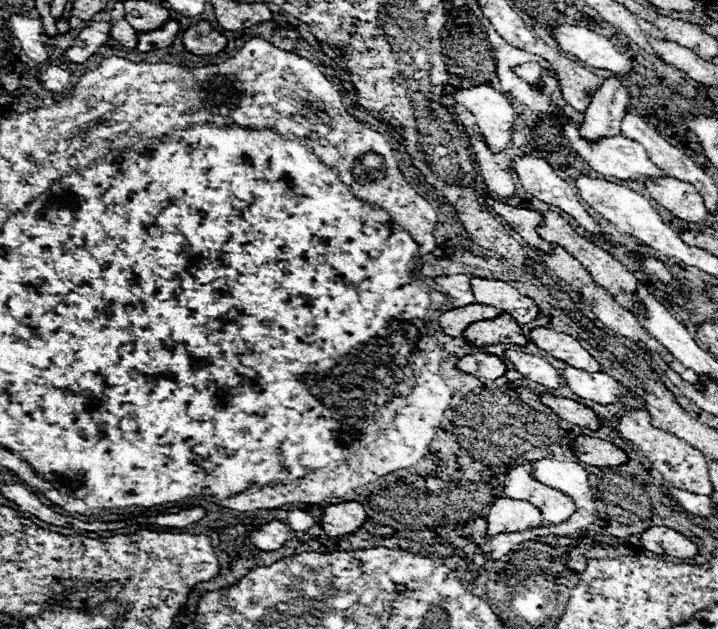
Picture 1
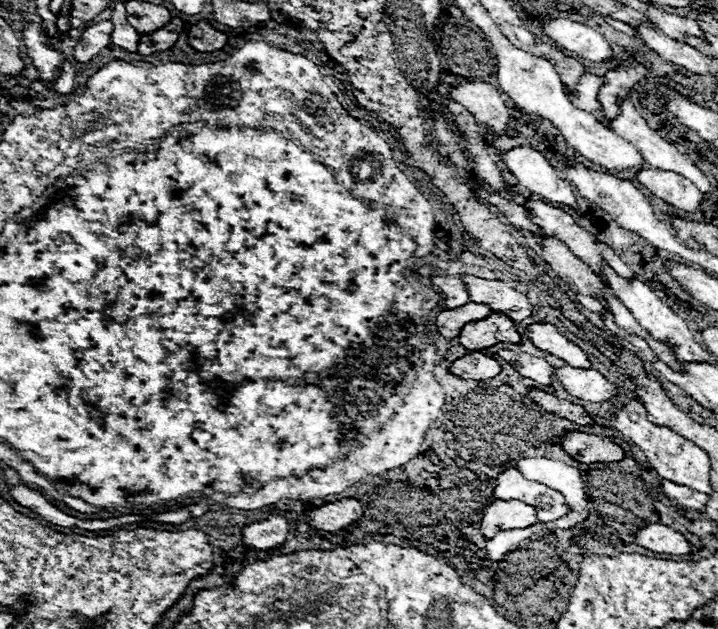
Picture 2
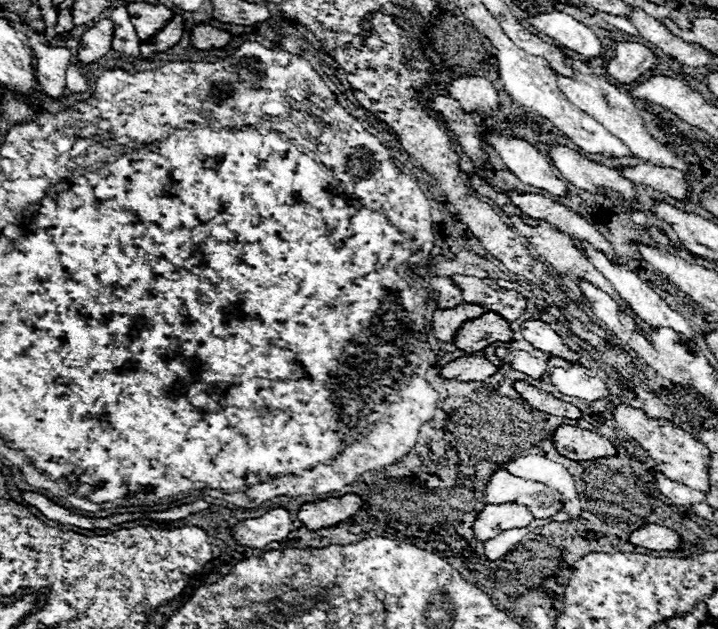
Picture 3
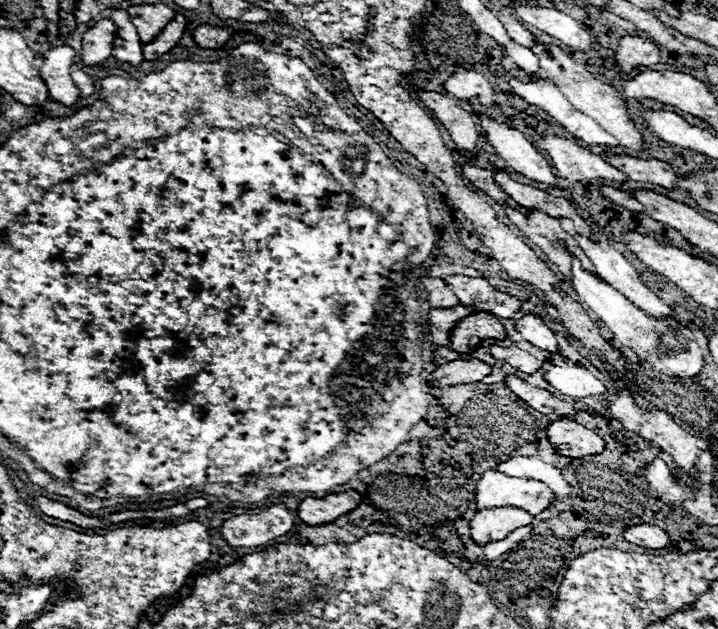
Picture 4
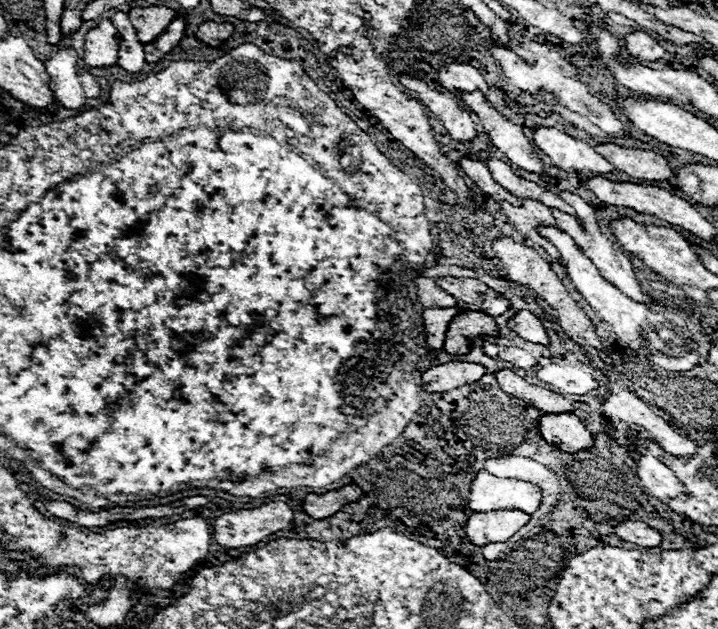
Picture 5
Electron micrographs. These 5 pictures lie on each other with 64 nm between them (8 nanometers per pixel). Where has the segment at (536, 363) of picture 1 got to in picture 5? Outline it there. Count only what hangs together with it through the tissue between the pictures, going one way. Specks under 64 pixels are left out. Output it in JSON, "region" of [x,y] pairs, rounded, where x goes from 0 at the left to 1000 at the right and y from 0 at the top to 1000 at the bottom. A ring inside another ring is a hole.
{"region":[[[674,544],[671,560],[674,560],[677,566],[694,569],[694,572],[705,572],[705,576],[710,576],[710,579],[716,579],[716,582],[730,585],[730,588],[738,588],[741,582],[747,582],[747,569],[738,566],[735,560],[730,560],[727,553],[719,553],[719,550],[699,550],[699,547]]]}

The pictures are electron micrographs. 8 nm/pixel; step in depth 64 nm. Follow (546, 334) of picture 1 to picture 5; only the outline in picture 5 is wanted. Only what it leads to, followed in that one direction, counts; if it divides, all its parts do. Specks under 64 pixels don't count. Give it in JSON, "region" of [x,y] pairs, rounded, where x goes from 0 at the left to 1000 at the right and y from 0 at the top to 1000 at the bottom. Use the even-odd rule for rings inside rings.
{"region":[[[724,493],[721,499],[716,499],[708,509],[708,521],[730,541],[738,541],[747,547],[763,547],[763,534],[760,534],[755,512],[735,493]]]}

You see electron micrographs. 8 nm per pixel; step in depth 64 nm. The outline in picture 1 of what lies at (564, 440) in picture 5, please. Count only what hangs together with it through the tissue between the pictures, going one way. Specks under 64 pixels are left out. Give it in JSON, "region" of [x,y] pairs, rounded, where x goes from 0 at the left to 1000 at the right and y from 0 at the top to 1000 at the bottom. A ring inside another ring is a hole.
{"region":[[[805,693],[797,703],[797,719],[811,738],[822,741],[864,741],[875,731],[869,715],[855,709],[847,700],[825,696],[825,693]]]}

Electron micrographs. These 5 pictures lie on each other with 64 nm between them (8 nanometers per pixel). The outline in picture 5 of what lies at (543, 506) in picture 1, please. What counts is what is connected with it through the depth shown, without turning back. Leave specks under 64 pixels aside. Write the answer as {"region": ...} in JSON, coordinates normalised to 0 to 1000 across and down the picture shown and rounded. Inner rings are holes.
{"region":[[[669,747],[655,766],[652,808],[657,814],[682,814],[691,808],[724,808],[744,817],[752,798],[752,779],[738,766],[691,760],[677,747]]]}

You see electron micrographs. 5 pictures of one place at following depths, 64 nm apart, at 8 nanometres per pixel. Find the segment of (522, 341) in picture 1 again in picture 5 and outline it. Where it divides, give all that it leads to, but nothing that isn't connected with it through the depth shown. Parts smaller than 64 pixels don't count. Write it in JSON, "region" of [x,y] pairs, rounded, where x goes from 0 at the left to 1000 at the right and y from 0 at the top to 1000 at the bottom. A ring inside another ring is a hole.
{"region":[[[643,496],[627,512],[616,556],[643,566],[655,556],[655,547],[663,534],[694,534],[688,506],[674,502],[674,496]]]}

